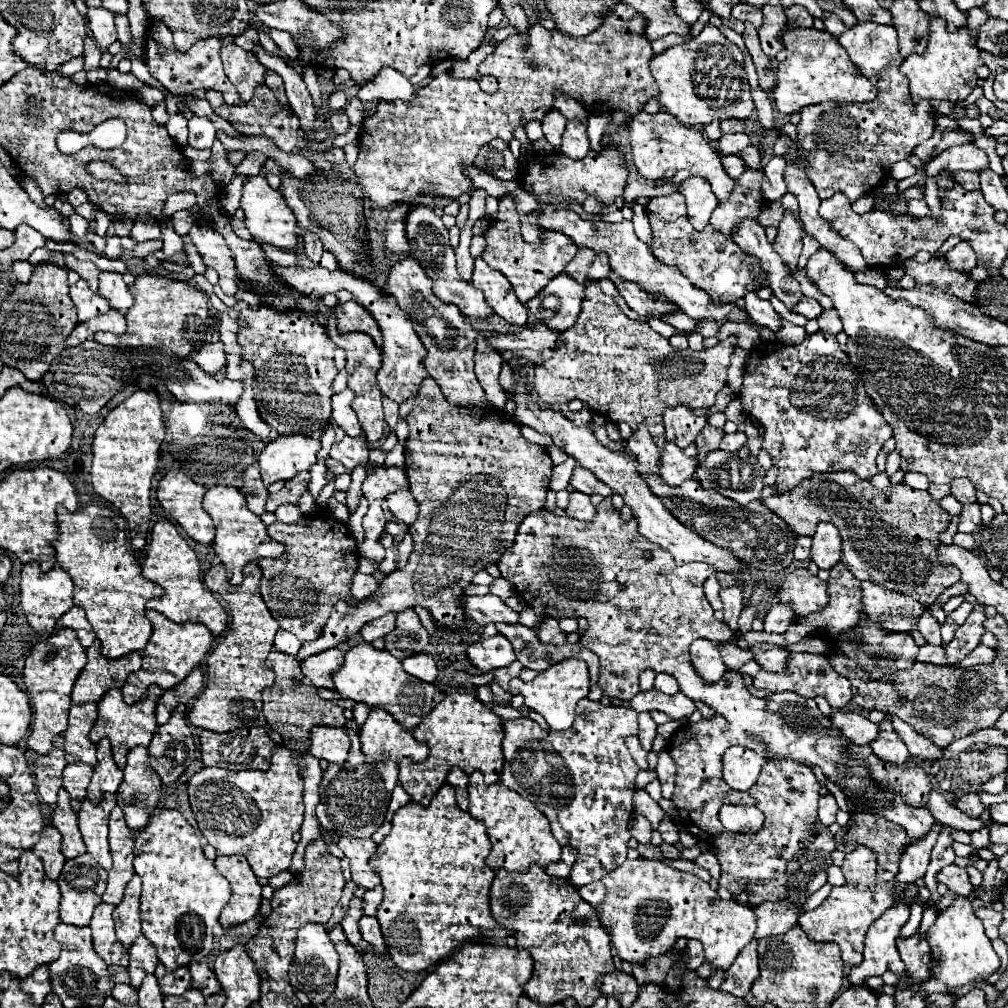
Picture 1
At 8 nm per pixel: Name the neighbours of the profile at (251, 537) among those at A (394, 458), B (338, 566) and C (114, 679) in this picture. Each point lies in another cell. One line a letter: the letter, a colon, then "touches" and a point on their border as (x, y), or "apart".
A: apart
B: touches (278, 541)
C: apart

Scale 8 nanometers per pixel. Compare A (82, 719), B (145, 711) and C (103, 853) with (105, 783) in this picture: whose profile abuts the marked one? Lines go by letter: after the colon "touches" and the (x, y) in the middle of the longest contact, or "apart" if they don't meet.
A: touches (96, 754)
B: touches (107, 738)
C: touches (91, 801)

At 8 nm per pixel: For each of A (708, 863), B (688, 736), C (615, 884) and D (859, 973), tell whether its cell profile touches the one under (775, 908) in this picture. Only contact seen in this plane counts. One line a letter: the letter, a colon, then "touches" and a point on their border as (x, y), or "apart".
A: apart
B: touches (769, 900)
C: touches (755, 920)
D: apart

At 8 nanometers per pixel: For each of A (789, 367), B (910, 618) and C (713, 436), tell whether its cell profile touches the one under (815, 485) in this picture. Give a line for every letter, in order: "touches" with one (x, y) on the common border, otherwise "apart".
A: touches (827, 472)
B: touches (896, 591)
C: apart

